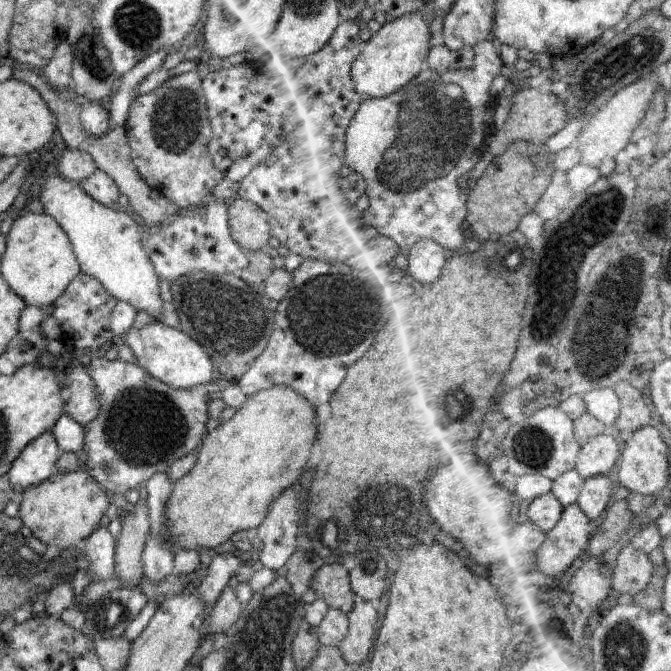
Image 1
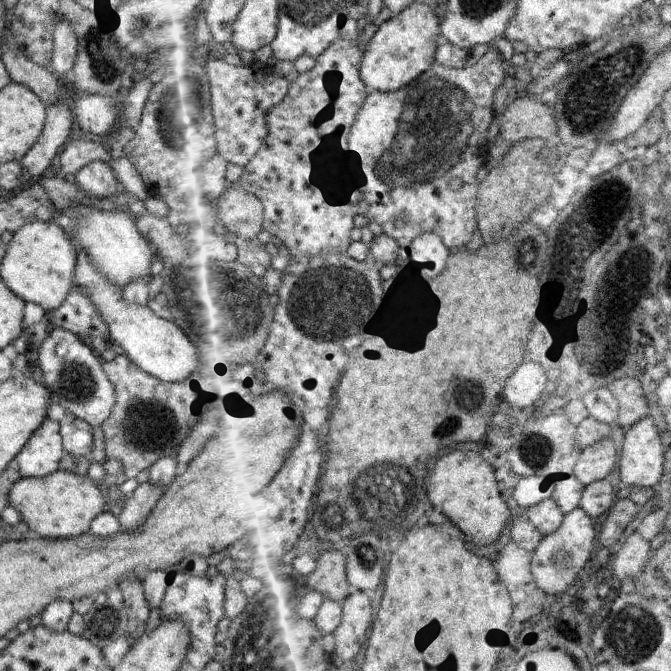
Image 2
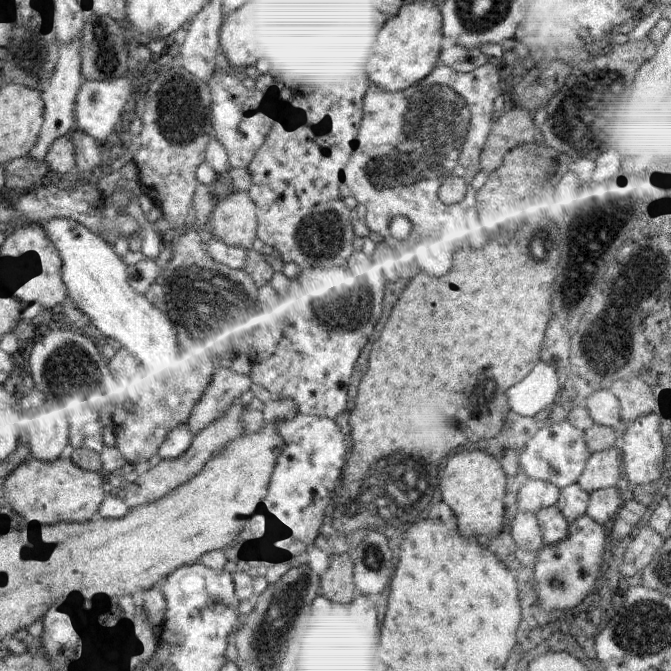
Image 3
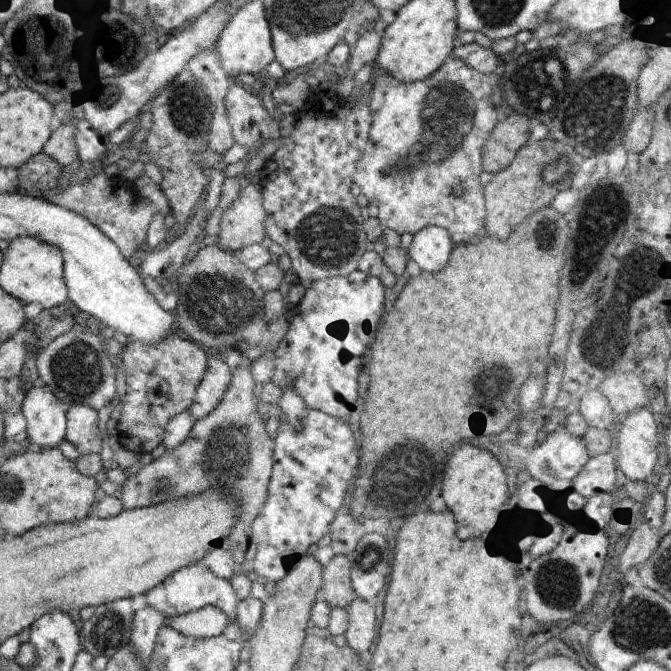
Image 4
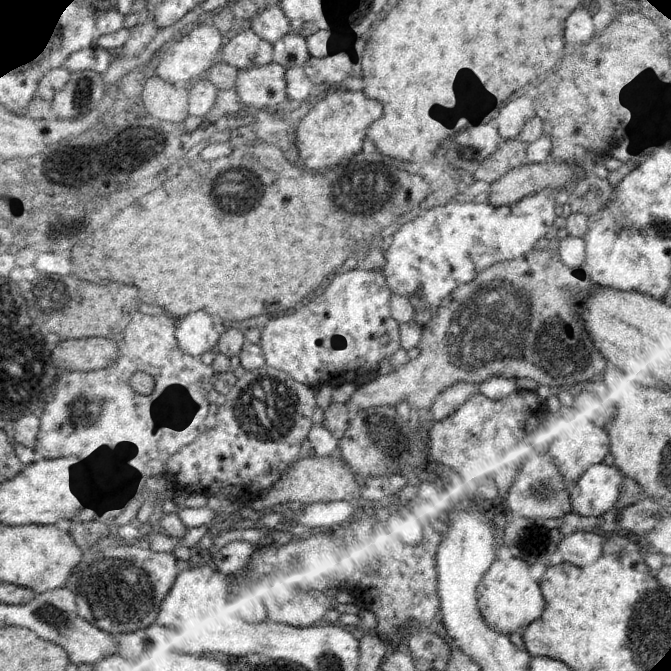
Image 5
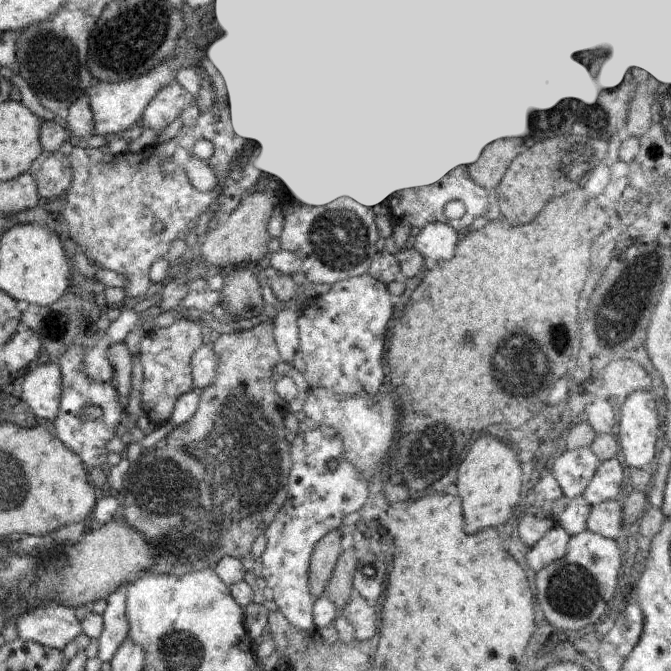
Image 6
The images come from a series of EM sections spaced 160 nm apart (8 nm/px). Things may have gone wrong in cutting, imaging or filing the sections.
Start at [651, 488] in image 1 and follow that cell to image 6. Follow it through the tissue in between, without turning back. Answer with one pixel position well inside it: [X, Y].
[640, 426]

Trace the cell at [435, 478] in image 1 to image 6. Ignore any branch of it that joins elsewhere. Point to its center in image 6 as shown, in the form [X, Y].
[489, 478]

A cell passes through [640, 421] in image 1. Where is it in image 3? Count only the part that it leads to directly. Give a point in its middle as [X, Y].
[636, 399]

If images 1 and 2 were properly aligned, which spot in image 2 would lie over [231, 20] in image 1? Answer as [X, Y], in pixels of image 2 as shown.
[224, 11]

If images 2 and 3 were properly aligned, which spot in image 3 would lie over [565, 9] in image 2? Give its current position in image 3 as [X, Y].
[561, 16]

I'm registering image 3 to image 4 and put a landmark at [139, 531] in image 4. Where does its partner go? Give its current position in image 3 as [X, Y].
[144, 529]

